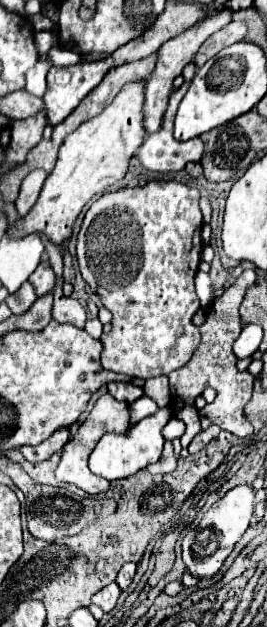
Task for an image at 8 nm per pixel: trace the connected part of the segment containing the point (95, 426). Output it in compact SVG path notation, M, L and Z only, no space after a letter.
M105 393L105 395L95 403L93 411L91 411L89 417L83 421L83 425L81 425L79 431L77 431L77 435L65 445L63 455L61 455L61 463L59 463L57 471L55 471L57 479L59 479L59 481L65 481L65 483L73 483L73 485L77 485L79 489L83 489L85 493L91 493L91 495L107 491L107 489L109 489L109 481L103 479L103 477L99 477L99 475L95 475L95 473L91 473L89 467L87 467L87 461L89 461L89 455L91 455L91 451L95 449L97 441L99 441L105 433L125 433L125 431L127 431L127 403L119 403L119 401L115 401L109 393Z

